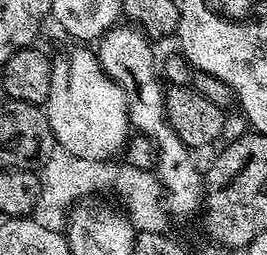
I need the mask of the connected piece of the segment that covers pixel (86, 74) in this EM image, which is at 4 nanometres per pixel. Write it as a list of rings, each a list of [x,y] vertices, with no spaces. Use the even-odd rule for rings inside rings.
[[[75,45],[72,51],[63,51],[51,61],[51,80],[49,81],[49,97],[45,104],[47,120],[55,134],[55,141],[76,154],[77,157],[114,160],[119,151],[124,150],[129,138],[129,120],[127,117],[127,102],[123,91],[109,76],[103,72],[99,64],[99,56],[87,45]]]

